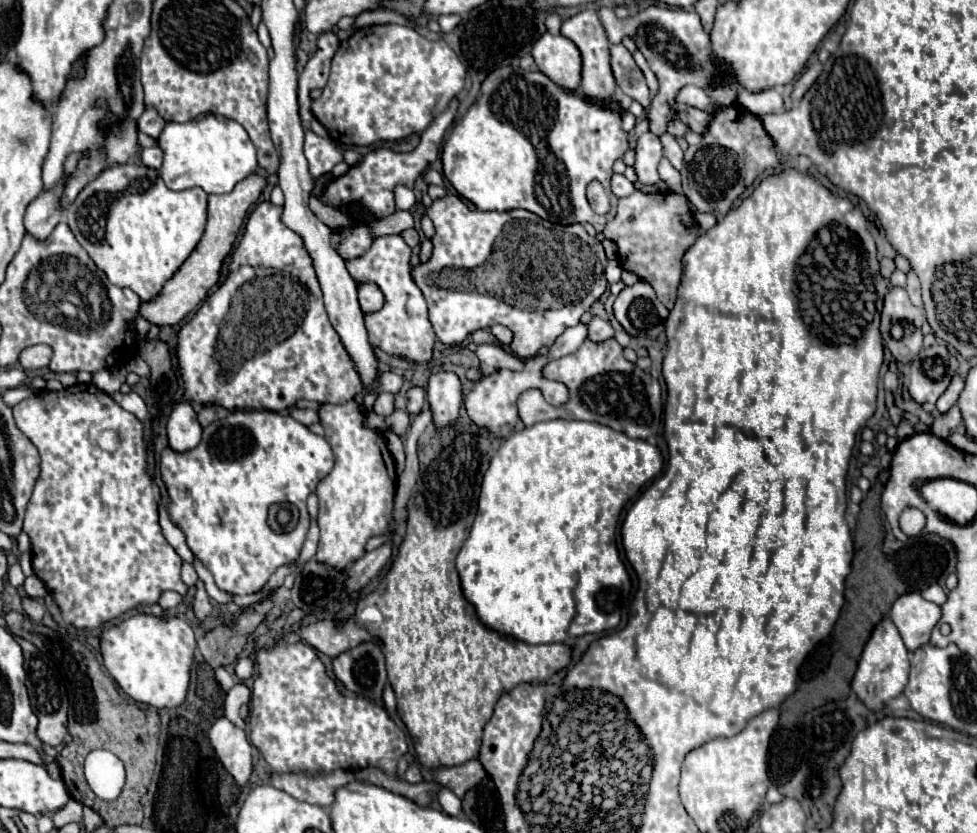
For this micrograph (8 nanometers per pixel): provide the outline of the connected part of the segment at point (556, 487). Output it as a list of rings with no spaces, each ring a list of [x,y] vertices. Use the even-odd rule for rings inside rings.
[[[554,419],[554,421],[544,421],[536,423],[532,427],[526,427],[522,431],[512,433],[502,447],[496,451],[496,455],[490,461],[488,471],[484,473],[482,481],[482,493],[478,499],[478,513],[474,519],[474,525],[470,529],[468,539],[464,541],[458,557],[456,557],[456,569],[460,573],[462,581],[462,591],[466,599],[474,605],[476,615],[486,627],[492,627],[494,631],[502,635],[510,635],[514,639],[520,639],[530,645],[540,645],[540,643],[562,643],[570,637],[584,635],[584,633],[600,633],[614,629],[620,619],[624,607],[632,599],[632,581],[626,571],[626,565],[620,559],[618,547],[616,547],[616,525],[620,519],[620,513],[624,505],[638,495],[640,487],[644,487],[648,481],[653,480],[660,474],[664,465],[664,459],[660,455],[660,449],[656,445],[650,445],[644,439],[630,439],[628,435],[610,429],[608,425],[592,423],[592,421],[564,421],[564,419]]]

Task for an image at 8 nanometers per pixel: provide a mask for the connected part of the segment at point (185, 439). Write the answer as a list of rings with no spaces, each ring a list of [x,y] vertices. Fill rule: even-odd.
[[[176,403],[168,417],[168,441],[172,451],[186,453],[194,449],[202,439],[202,427],[190,403]]]

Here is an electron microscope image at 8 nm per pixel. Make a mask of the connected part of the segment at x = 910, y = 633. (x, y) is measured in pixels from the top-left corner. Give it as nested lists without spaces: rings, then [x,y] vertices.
[[[918,591],[898,597],[890,611],[890,619],[898,627],[902,641],[910,653],[930,641],[930,631],[938,623],[940,615],[940,607],[926,601]]]

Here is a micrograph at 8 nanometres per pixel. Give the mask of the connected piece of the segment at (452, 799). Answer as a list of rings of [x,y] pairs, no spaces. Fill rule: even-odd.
[[[442,787],[442,789],[438,791],[438,803],[440,803],[440,807],[442,807],[448,815],[460,815],[460,813],[462,813],[460,799],[458,799],[448,787]]]

